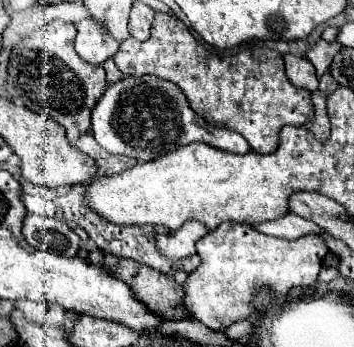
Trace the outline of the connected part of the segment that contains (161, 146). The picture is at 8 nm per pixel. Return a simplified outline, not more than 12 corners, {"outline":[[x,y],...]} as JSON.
{"outline":[[111,84],[91,130],[107,152],[141,162],[191,142],[251,152],[207,124],[175,84]]}

